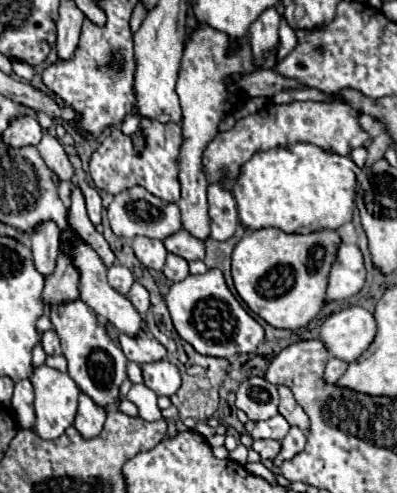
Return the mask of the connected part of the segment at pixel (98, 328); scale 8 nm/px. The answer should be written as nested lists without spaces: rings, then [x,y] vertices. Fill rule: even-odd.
[[[80,299],[50,307],[50,319],[62,341],[62,353],[68,359],[68,375],[76,381],[80,391],[92,397],[94,403],[106,407],[118,403],[118,389],[126,379],[126,357],[122,349],[106,333],[106,325],[98,321],[98,315]]]

